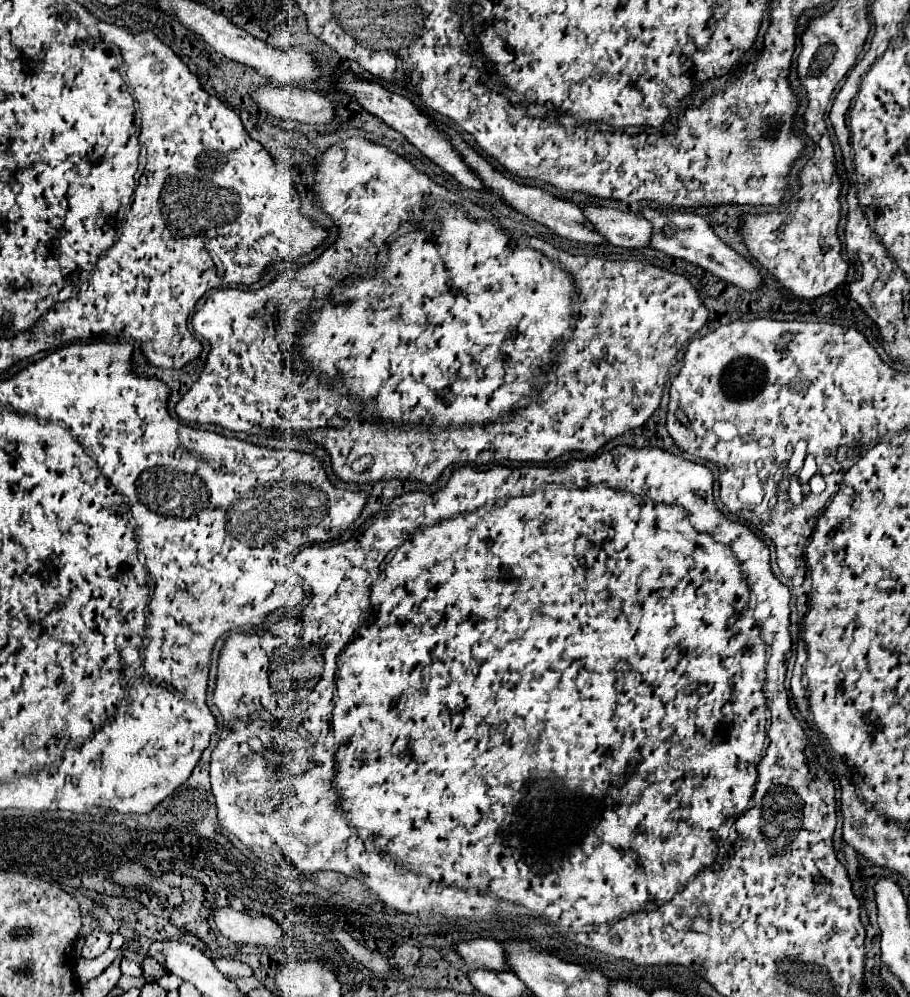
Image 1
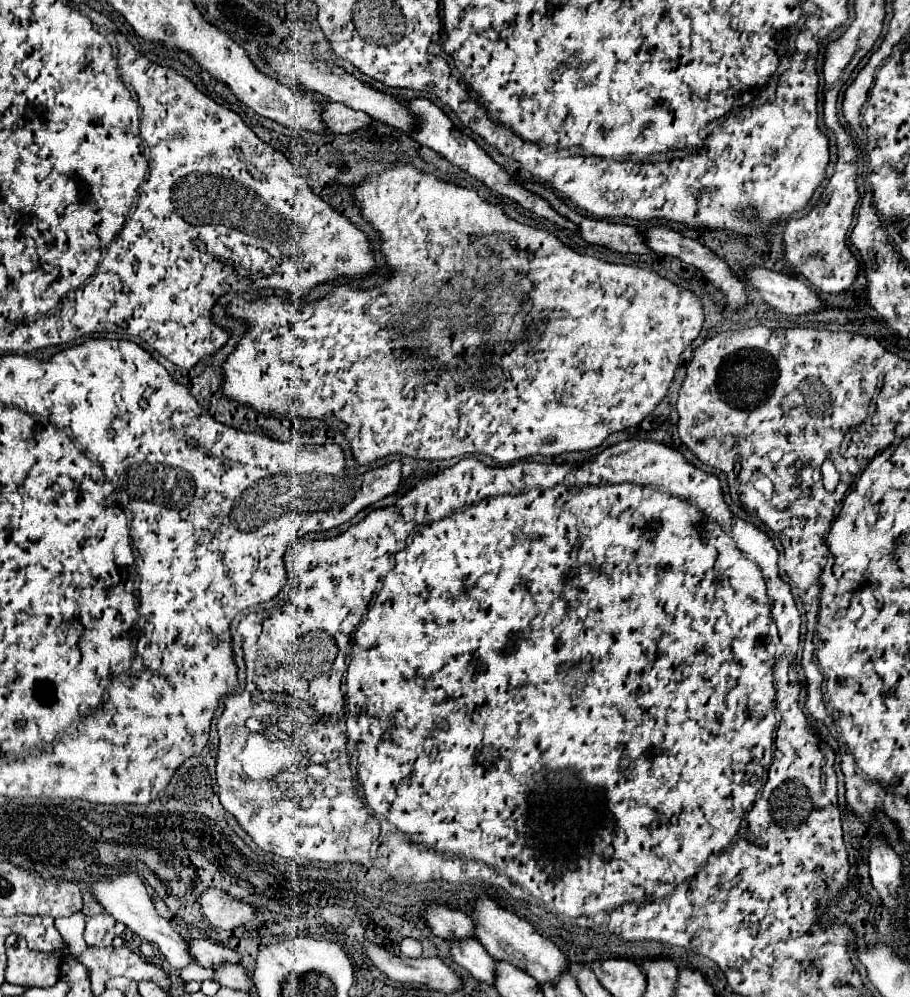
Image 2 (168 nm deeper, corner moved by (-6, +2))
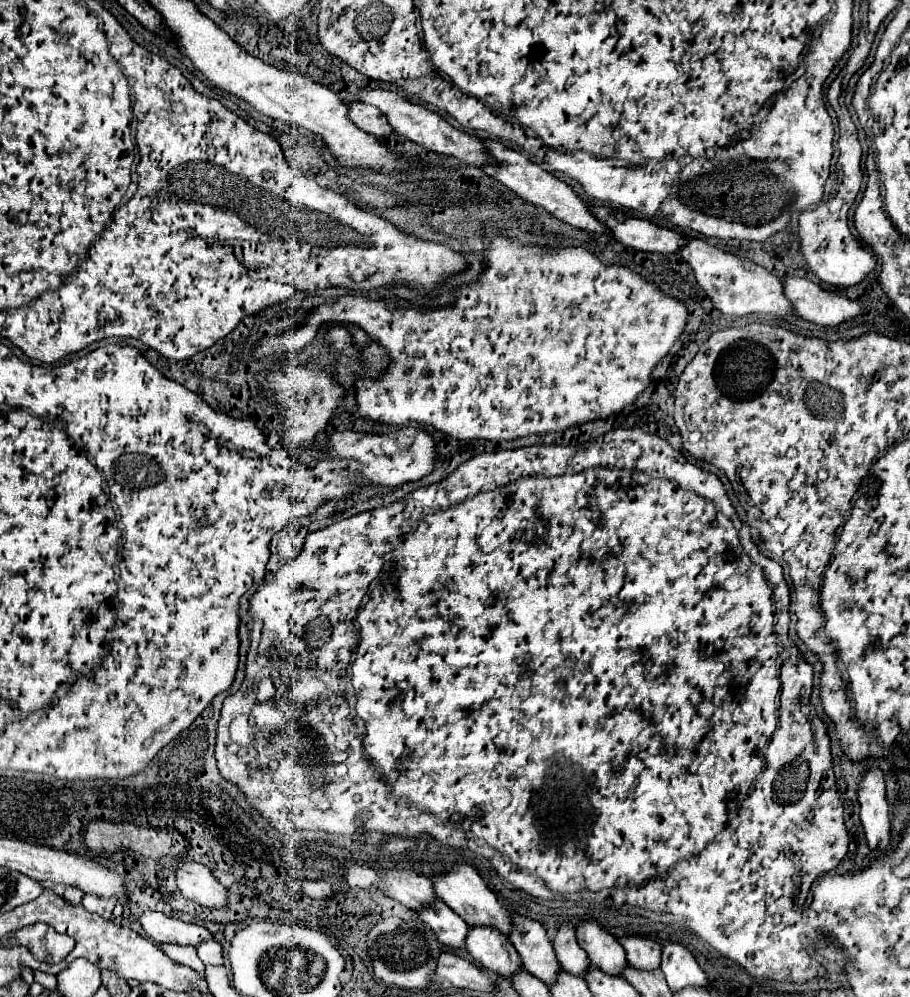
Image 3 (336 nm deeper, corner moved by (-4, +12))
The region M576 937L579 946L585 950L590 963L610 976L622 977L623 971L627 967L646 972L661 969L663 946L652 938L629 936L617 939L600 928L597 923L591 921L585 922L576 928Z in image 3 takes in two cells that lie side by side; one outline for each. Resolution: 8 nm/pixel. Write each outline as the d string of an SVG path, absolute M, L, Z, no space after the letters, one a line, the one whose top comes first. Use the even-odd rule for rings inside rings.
M585 922L576 928L576 937L579 946L585 950L590 963L599 968L601 972L610 976L623 976L623 971L630 965L627 963L627 952L618 939L608 934L595 922Z
M640 936L621 937L618 942L627 952L627 963L630 967L646 972L661 969L663 946L659 942Z

